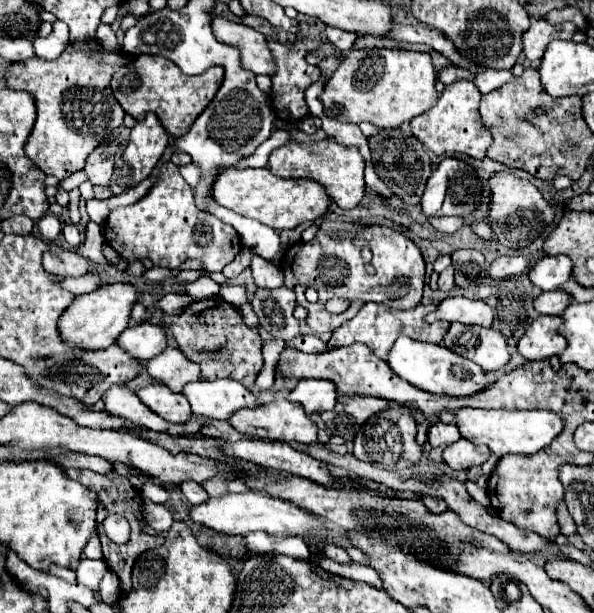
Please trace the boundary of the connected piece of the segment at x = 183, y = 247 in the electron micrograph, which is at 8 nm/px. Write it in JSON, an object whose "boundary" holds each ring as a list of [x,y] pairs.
{"boundary":[[[172,162],[162,164],[156,184],[142,200],[112,210],[106,218],[104,228],[106,242],[124,260],[150,260],[154,266],[170,270],[178,270],[180,264],[188,258],[198,258],[202,260],[204,270],[222,272],[222,268],[232,262],[242,250],[238,232],[232,226],[196,208],[192,186],[184,182],[178,166],[174,166]]]}

